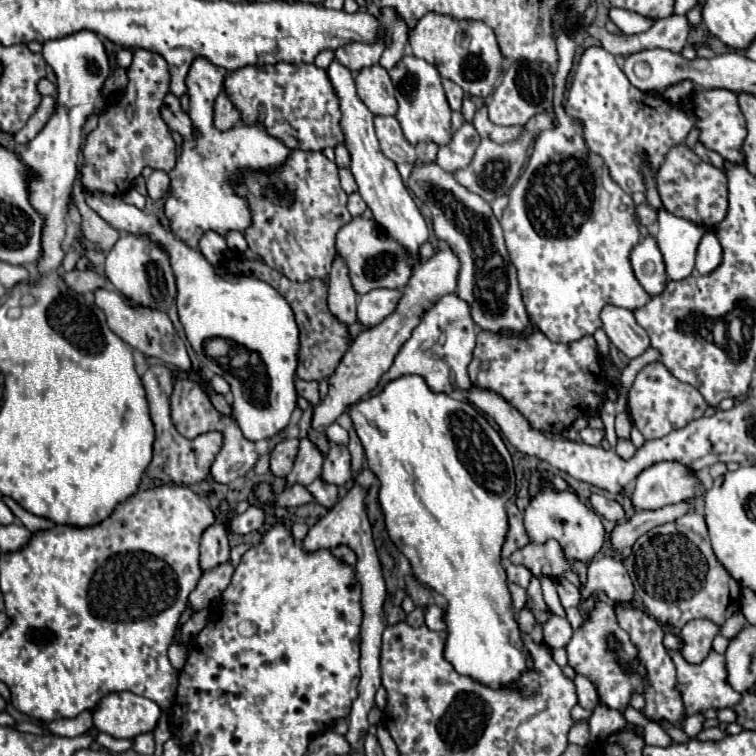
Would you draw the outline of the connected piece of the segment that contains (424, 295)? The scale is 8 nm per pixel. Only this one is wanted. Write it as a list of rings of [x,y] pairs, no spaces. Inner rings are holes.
[[[446,247],[442,251],[436,251],[428,261],[424,261],[418,269],[414,269],[414,273],[412,273],[412,277],[410,277],[410,281],[408,281],[408,285],[404,289],[404,295],[402,295],[396,311],[388,319],[384,319],[380,325],[360,333],[354,339],[352,347],[342,357],[340,365],[336,367],[334,375],[328,381],[330,383],[328,397],[314,409],[312,427],[328,427],[328,425],[332,425],[354,403],[364,399],[368,391],[376,389],[376,383],[392,367],[398,351],[410,339],[412,329],[420,323],[422,315],[428,309],[432,309],[434,303],[438,303],[444,295],[456,293],[458,273],[460,273],[460,259],[450,247]]]

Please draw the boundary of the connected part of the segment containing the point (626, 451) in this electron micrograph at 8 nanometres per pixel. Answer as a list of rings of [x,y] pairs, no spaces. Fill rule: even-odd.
[[[618,439],[618,445],[616,445],[616,453],[622,457],[622,459],[632,459],[636,455],[636,447],[632,445],[632,441],[620,441]]]

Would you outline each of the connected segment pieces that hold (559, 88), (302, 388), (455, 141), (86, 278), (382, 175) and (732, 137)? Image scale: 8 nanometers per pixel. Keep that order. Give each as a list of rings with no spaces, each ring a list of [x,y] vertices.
[[[559,27],[556,47],[558,69],[554,74],[553,97],[556,121],[538,135],[528,167],[510,191],[510,203],[504,209],[500,225],[512,265],[518,269],[522,299],[528,315],[532,315],[532,323],[554,343],[574,343],[586,335],[594,335],[594,331],[602,327],[600,313],[606,305],[636,311],[652,297],[640,287],[630,263],[630,253],[642,239],[634,213],[634,201],[612,179],[604,159],[588,149],[582,135],[582,123],[564,110],[564,93],[573,67],[576,44]]]
[[[298,379],[298,381],[296,381],[296,391],[298,391],[298,395],[306,397],[312,405],[318,403],[318,395],[320,395],[320,391],[318,391],[318,381]]]
[[[464,123],[450,139],[448,145],[442,145],[438,151],[438,165],[446,171],[464,169],[470,161],[480,143],[480,135],[476,133],[472,123]]]
[[[74,269],[72,273],[64,273],[62,279],[64,279],[66,285],[72,285],[72,289],[76,293],[88,293],[88,291],[94,291],[96,287],[104,285],[104,279],[94,271],[78,271],[78,269]]]
[[[332,61],[332,65],[328,67],[328,77],[340,97],[340,111],[342,111],[342,131],[344,131],[344,139],[346,139],[346,147],[350,151],[352,157],[352,175],[358,183],[358,193],[362,195],[362,199],[366,201],[366,205],[372,209],[374,219],[380,227],[384,227],[388,231],[388,235],[414,259],[418,259],[420,255],[420,247],[422,243],[428,241],[428,225],[422,217],[422,213],[418,211],[414,199],[410,197],[396,165],[380,151],[378,145],[378,137],[374,131],[374,115],[368,111],[368,107],[360,101],[360,97],[356,95],[356,83],[352,73],[340,65],[338,61]]]
[[[712,89],[712,91],[694,93],[692,99],[686,101],[686,103],[692,105],[692,113],[698,117],[696,127],[700,129],[700,141],[708,143],[708,147],[712,147],[724,159],[744,163],[744,157],[740,153],[740,145],[746,139],[746,121],[744,121],[744,115],[742,115],[740,107],[738,107],[736,95],[732,91]]]

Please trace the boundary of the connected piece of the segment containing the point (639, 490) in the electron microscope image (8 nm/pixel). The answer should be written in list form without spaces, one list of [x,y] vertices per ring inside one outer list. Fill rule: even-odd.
[[[660,461],[636,477],[632,503],[636,509],[660,509],[702,497],[706,491],[700,477],[680,461]]]

